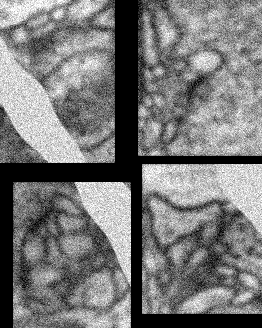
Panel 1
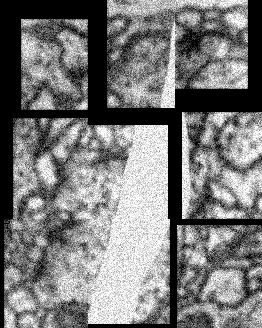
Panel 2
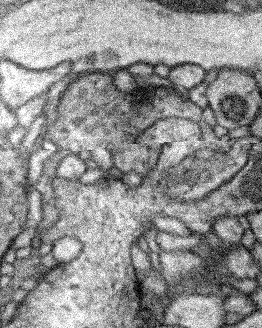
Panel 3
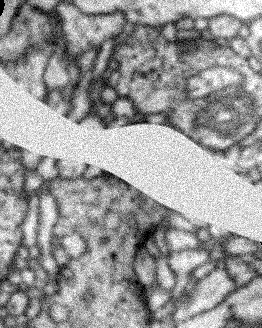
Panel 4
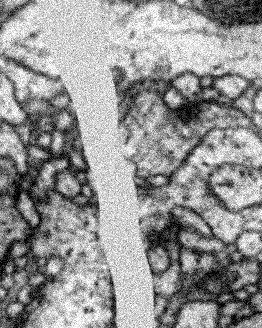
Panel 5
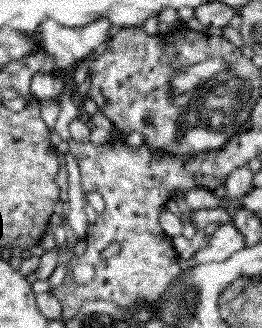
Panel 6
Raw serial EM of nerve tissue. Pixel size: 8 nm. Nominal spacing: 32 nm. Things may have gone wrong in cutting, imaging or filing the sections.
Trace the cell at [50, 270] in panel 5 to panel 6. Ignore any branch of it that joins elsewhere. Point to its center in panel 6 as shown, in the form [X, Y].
[96, 201]

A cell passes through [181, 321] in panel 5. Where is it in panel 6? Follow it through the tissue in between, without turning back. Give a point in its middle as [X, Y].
[227, 241]

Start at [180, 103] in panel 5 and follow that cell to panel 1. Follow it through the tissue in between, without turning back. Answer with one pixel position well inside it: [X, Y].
[21, 35]

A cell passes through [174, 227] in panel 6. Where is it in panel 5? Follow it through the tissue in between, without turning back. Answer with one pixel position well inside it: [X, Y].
[159, 262]

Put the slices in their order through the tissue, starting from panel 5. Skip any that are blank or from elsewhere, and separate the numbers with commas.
5, 2, 3, 1, 4, 6

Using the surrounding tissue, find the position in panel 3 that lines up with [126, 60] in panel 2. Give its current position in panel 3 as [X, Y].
[64, 105]

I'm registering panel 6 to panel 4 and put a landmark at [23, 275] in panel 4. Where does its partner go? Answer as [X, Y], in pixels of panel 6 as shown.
[56, 236]

